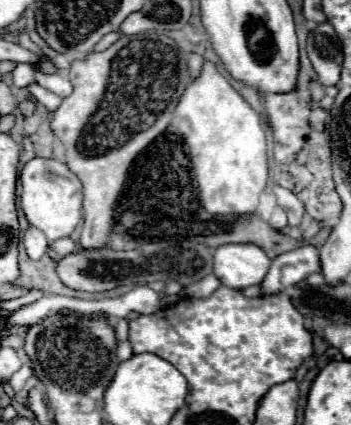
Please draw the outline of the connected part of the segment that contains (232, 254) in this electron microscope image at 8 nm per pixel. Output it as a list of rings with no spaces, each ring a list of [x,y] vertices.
[[[227,244],[219,246],[213,256],[213,274],[223,286],[239,290],[251,284],[261,284],[271,260],[259,246]]]

